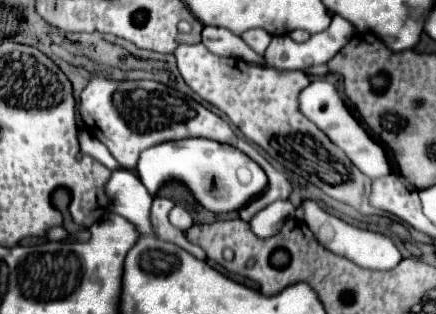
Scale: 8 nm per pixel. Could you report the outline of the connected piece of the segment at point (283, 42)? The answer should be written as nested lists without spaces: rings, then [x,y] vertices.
[[[333,16],[331,26],[307,42],[297,44],[289,36],[275,36],[265,50],[265,62],[281,70],[303,70],[329,62],[351,38],[353,26],[341,16]]]

